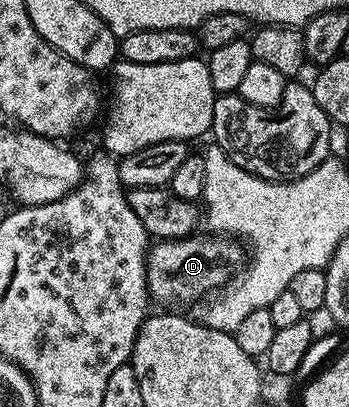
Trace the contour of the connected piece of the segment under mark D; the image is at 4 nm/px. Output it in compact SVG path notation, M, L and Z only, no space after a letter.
M193 234L182 240L153 243L148 250L148 295L153 301L161 300L164 304L203 301L227 284L245 260L245 249L232 238L213 238L208 234L200 237L200 234Z

